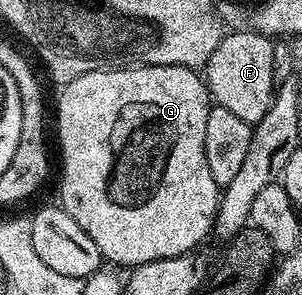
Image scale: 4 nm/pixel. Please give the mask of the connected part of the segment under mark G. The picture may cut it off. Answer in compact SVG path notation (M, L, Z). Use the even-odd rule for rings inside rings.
M142 64L133 66L131 68L105 68L102 72L87 72L78 78L74 78L69 84L63 85L59 89L60 97L56 100L56 136L60 139L60 200L58 200L59 207L66 210L66 214L70 214L70 218L74 218L74 222L78 222L78 226L82 226L82 230L86 230L86 234L90 234L90 238L94 238L94 246L98 246L101 257L105 261L116 264L128 264L127 266L135 266L137 264L145 264L146 262L154 262L155 260L165 260L166 258L175 258L175 256L187 256L196 248L204 239L207 238L208 232L213 231L216 222L216 208L220 205L221 189L217 187L216 182L210 167L206 162L206 120L208 111L210 109L210 97L208 94L207 83L203 79L200 80L195 71L191 68L183 68L182 66L150 66L149 64Z

